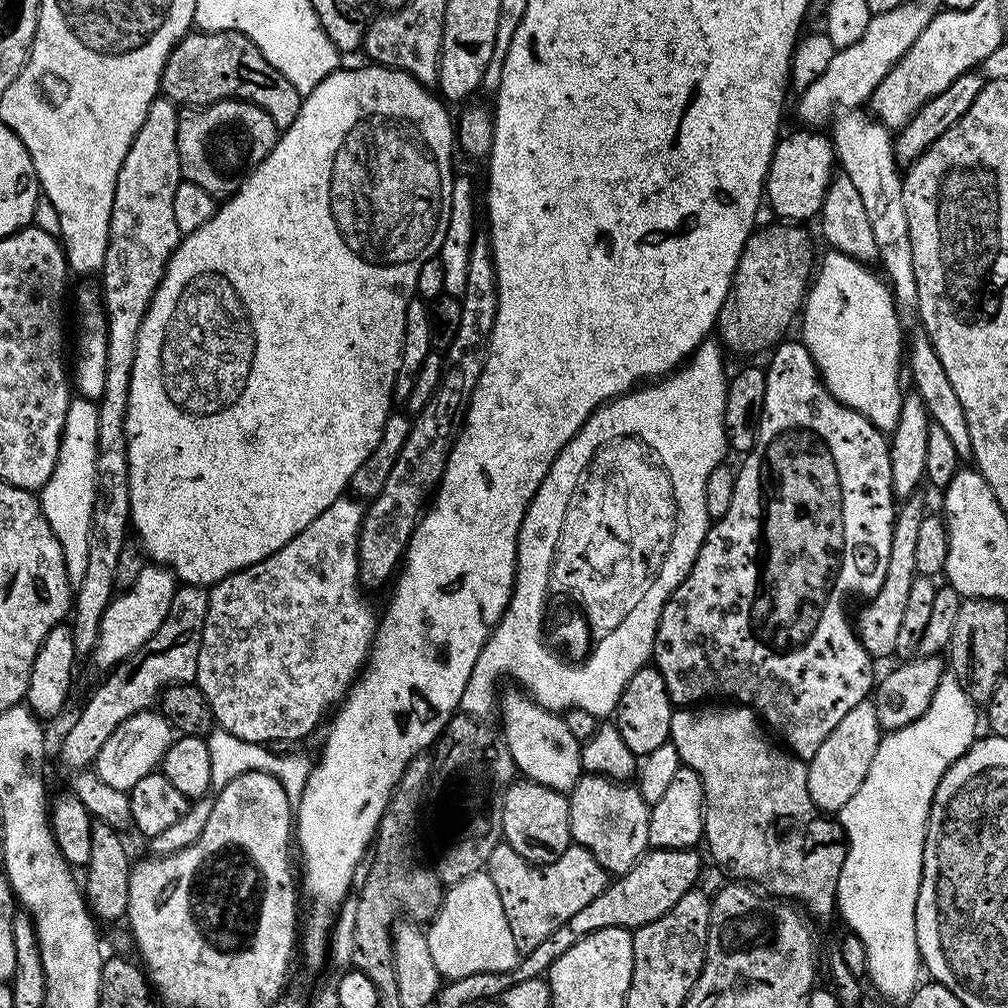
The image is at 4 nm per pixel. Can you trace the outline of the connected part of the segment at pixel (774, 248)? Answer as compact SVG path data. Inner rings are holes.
M775 223L769 228L757 227L748 237L716 320L719 343L729 353L752 356L755 352L767 353L775 348L789 335L788 327L805 303L814 276L812 240L804 229L807 227L799 223Z

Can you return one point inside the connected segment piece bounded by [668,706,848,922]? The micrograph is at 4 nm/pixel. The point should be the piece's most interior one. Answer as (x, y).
(760, 823)

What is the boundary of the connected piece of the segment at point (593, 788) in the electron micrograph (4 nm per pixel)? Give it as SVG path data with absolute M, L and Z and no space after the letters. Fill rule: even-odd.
M581 775L580 781L567 793L570 810L570 834L573 845L584 848L604 867L605 872L613 877L625 876L649 851L650 805L643 800L636 786L628 782L608 780L604 776Z

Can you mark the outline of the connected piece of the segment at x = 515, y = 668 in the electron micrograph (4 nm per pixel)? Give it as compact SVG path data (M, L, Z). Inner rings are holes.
M715 339L705 340L675 372L657 379L655 383L648 382L643 386L637 386L632 391L625 392L622 396L615 396L613 400L595 408L590 418L586 418L586 422L578 430L578 434L574 434L574 438L570 438L570 442L562 446L558 458L554 458L546 478L542 478L542 486L538 486L522 518L522 526L516 535L516 581L512 587L512 597L502 618L492 629L488 641L482 646L474 662L474 670L470 670L466 690L462 690L460 708L467 715L484 718L491 708L493 711L497 707L496 683L503 676L517 680L521 684L519 685L521 689L529 688L524 690L530 693L531 699L547 708L549 712L563 714L570 708L577 708L586 710L598 718L608 718L615 713L616 704L622 698L622 690L626 690L626 682L630 682L630 678L634 678L634 674L638 674L638 670L652 660L652 647L664 603L668 601L670 594L674 594L674 590L678 590L678 586L682 586L682 582L690 574L694 566L694 558L698 558L698 550L702 550L702 542L710 527L706 514L706 478L710 478L710 470L714 470L714 466L725 463L727 456L724 455L729 455L730 452L728 442L724 438L724 396L728 392L729 377L726 372L724 376L723 355L725 356L725 353ZM629 438L640 440L645 446L651 448L670 478L676 503L674 538L670 542L650 590L646 590L638 606L634 606L634 610L630 610L630 614L626 614L626 618L622 618L618 626L605 631L595 641L594 647L582 662L569 662L563 655L557 654L549 647L546 643L546 628L544 632L544 599L548 596L548 588L550 589L552 562L556 559L556 543L562 530L562 518L566 514L566 506L570 502L572 492L580 483L580 477L584 475L597 452L605 444Z

